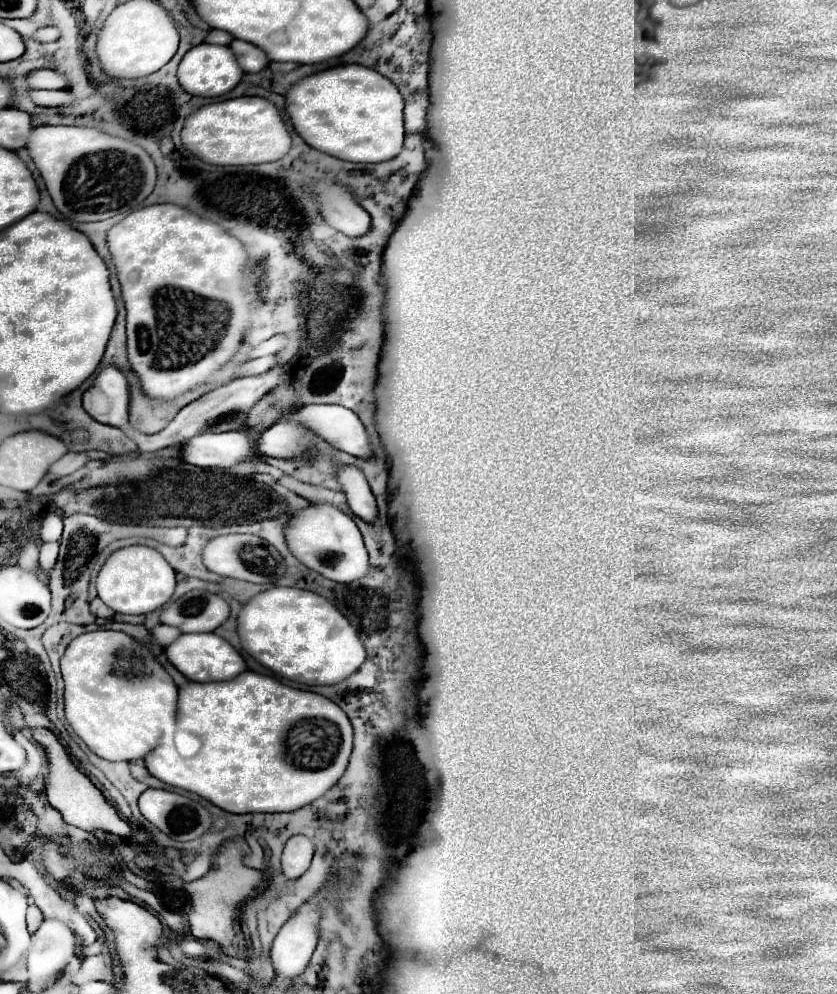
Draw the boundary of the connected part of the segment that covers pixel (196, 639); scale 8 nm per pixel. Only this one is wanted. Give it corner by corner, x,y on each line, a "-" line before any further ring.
216,633
180,635
172,645
166,647
166,657
186,679
198,681
198,683
230,681
248,669
242,655
226,639
218,637

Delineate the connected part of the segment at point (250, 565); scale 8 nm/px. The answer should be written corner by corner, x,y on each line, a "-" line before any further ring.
256,535
214,537
206,543
206,547
202,551
202,561
204,561
206,569
210,569
212,573
218,573
222,577
250,581
250,583
276,583
286,571
284,559
280,557
280,553
270,543
266,543
264,539
260,539

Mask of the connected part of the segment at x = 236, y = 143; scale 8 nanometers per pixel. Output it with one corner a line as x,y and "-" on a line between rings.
238,97
204,105
188,115
182,143
210,165
256,165
282,159
290,151
290,133
274,103
264,97

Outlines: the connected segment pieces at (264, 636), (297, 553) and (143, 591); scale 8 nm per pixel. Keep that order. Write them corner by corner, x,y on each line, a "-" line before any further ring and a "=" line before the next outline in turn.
272,587
254,595
238,615
242,647
272,673
304,685
336,685
366,659
350,621
324,597
294,587
=
310,505
298,511
286,527
286,543
292,555
308,569
336,583
352,583
366,575
366,547
354,521
332,505
=
132,545
114,551
96,579
98,597
102,599
102,603
108,605
112,611
126,615
146,615
160,609
172,597
174,587
174,569
156,549
144,545

